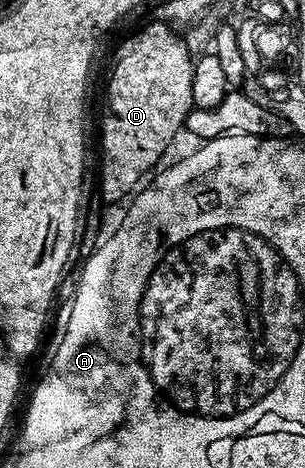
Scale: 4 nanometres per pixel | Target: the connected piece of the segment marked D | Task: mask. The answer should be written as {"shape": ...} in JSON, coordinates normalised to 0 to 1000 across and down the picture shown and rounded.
{"shape":[[[495,43],[489,51],[456,71],[433,73],[390,100],[387,124],[374,130],[374,150],[361,156],[361,192],[348,199],[351,218],[344,218],[367,237],[361,267],[348,267],[344,436],[361,442],[384,429],[410,432],[443,410],[439,393],[541,331],[544,316],[567,306],[584,276],[590,284],[607,269],[610,248],[636,233],[630,152],[639,124],[623,122],[620,100],[584,81],[593,77],[554,53],[511,43]]]}

